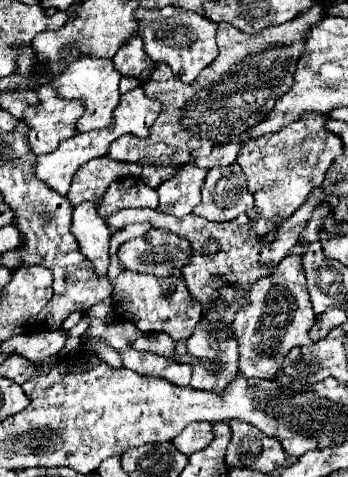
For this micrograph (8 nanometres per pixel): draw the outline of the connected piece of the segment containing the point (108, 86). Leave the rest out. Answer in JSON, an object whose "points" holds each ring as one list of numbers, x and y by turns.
{"points":[[80,56,62,72,62,76,50,76,50,84,58,88,60,96,66,96,66,100,80,98,86,102,85,113,78,120,76,128,80,133,90,132,96,128,106,128,114,122,114,108,118,106,120,92,118,92,118,82,120,82,120,72,114,70,112,60,98,60,90,56]]}

